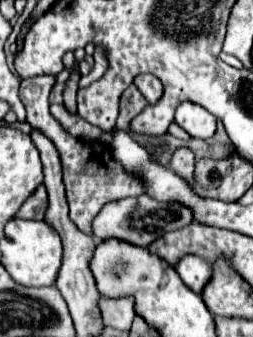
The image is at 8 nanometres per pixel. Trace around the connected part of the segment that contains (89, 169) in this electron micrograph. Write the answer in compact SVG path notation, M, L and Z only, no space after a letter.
M44 74L44 76L32 76L22 80L20 84L20 96L22 102L26 106L26 122L36 128L38 132L42 132L58 150L60 160L62 160L62 176L64 176L64 186L66 186L66 200L70 206L70 220L76 224L76 228L88 236L92 236L92 222L98 216L98 212L102 210L104 204L108 202L116 202L122 198L136 198L142 196L146 192L146 184L140 176L130 174L108 150L108 146L100 144L100 142L84 142L76 136L72 136L70 132L66 132L62 128L62 124L58 120L54 120L54 116L48 110L48 94L52 90L52 86L56 84L56 76Z

